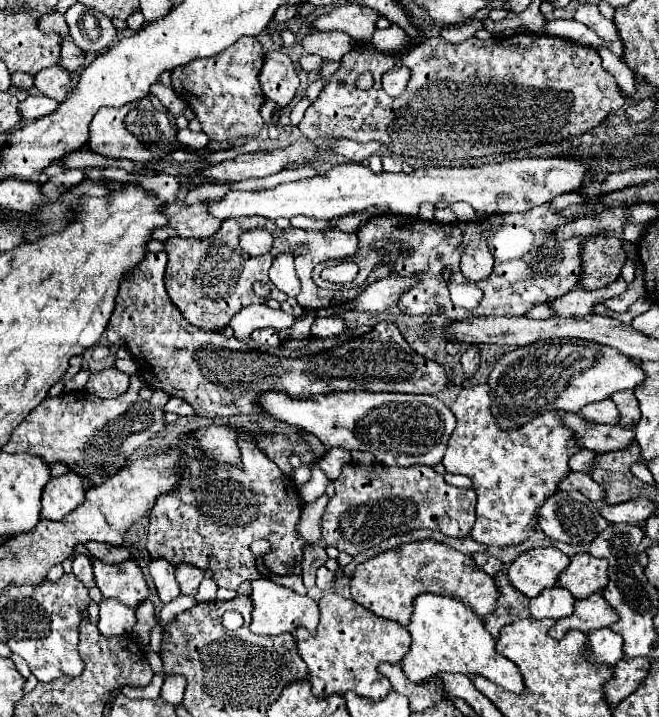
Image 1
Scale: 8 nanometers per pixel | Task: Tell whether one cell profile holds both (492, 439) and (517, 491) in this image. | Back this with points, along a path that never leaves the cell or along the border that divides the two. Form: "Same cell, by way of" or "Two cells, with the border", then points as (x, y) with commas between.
Same cell, by way of (502, 473), (521, 489)

